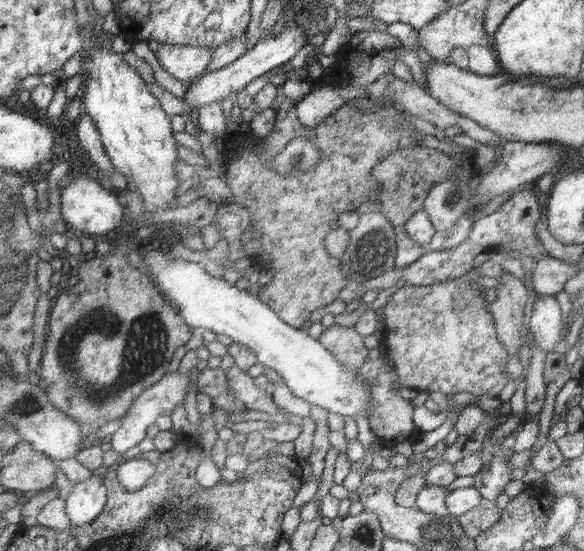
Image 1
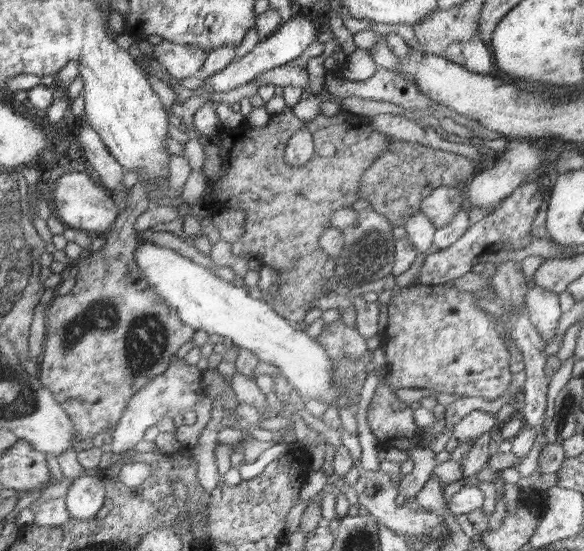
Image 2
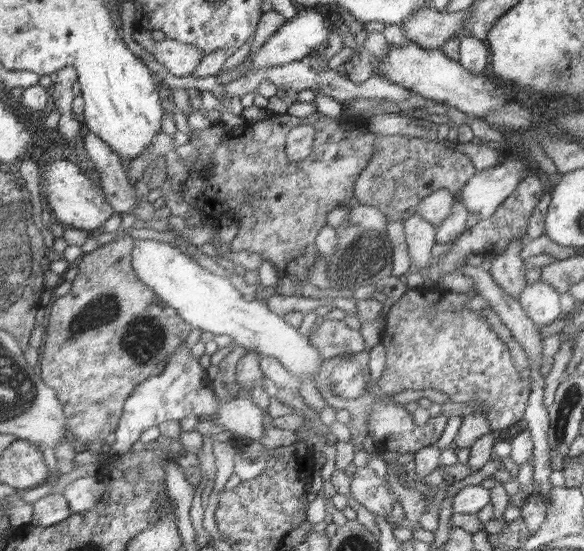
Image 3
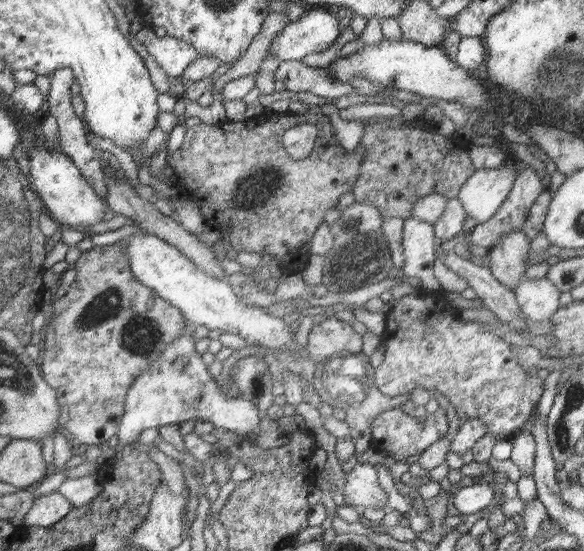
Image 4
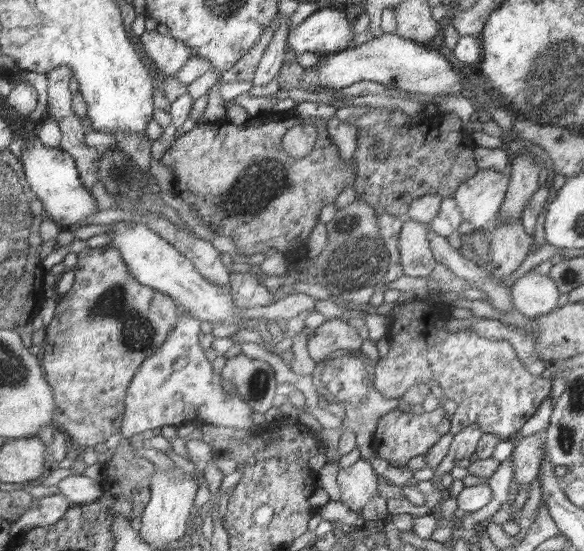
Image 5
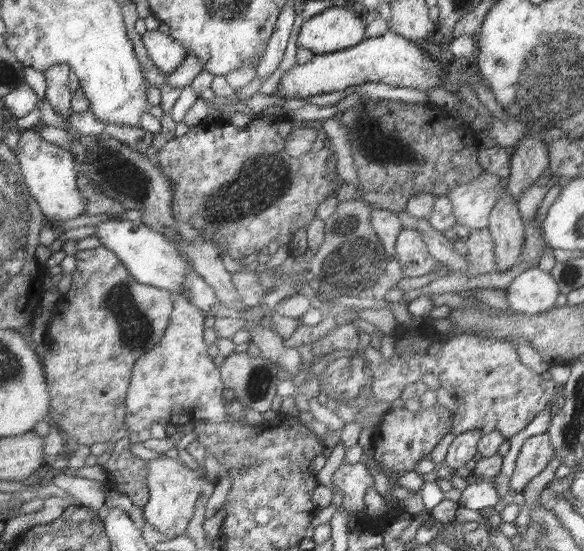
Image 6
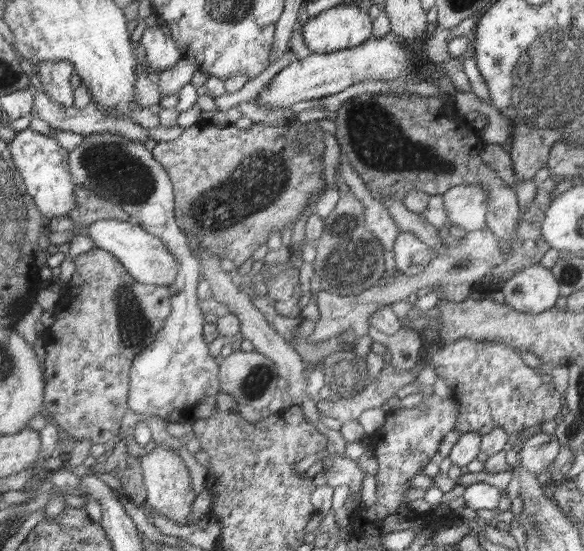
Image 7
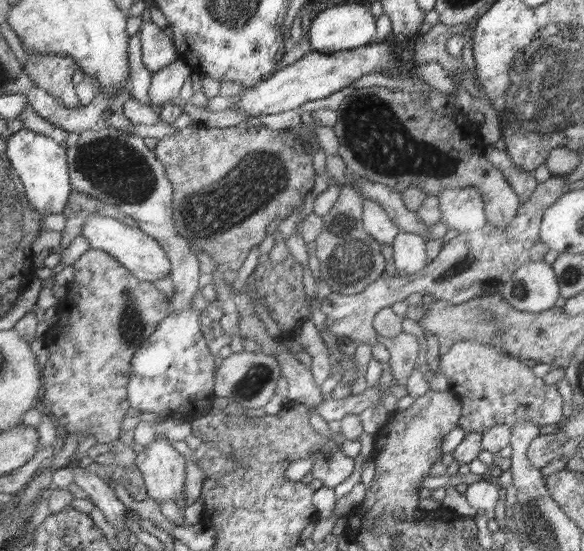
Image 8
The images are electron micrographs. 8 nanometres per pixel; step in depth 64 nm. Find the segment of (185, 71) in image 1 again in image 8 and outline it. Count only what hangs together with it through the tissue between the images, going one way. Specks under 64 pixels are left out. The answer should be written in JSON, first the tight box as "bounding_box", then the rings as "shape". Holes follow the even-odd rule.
{"bounding_box":[140,21,179,74],"shape":[[[142,21],[140,36],[143,64],[153,74],[172,65],[179,59],[179,52],[174,48],[172,40],[164,34],[162,28],[152,21]]]}

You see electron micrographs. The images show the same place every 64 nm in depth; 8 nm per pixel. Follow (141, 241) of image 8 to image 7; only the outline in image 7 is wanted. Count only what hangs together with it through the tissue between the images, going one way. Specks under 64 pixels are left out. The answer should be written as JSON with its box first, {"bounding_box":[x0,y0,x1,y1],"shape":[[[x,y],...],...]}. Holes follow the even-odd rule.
{"bounding_box":[88,220,180,287],"shape":[[[96,220],[89,224],[88,236],[95,242],[96,247],[103,248],[115,255],[127,267],[127,270],[144,284],[169,287],[173,281],[176,281],[177,274],[180,273],[177,258],[165,245],[163,239],[149,233],[134,221]]]}

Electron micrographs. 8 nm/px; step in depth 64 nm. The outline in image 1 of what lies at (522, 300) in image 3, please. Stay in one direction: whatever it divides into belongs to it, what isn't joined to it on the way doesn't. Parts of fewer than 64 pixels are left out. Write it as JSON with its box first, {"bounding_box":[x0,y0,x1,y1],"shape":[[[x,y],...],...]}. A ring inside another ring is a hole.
{"bounding_box":[530,294,563,353],"shape":[[[531,294],[530,304],[533,313],[530,320],[530,331],[533,340],[544,352],[551,353],[560,342],[563,328],[562,312],[555,295]]]}

